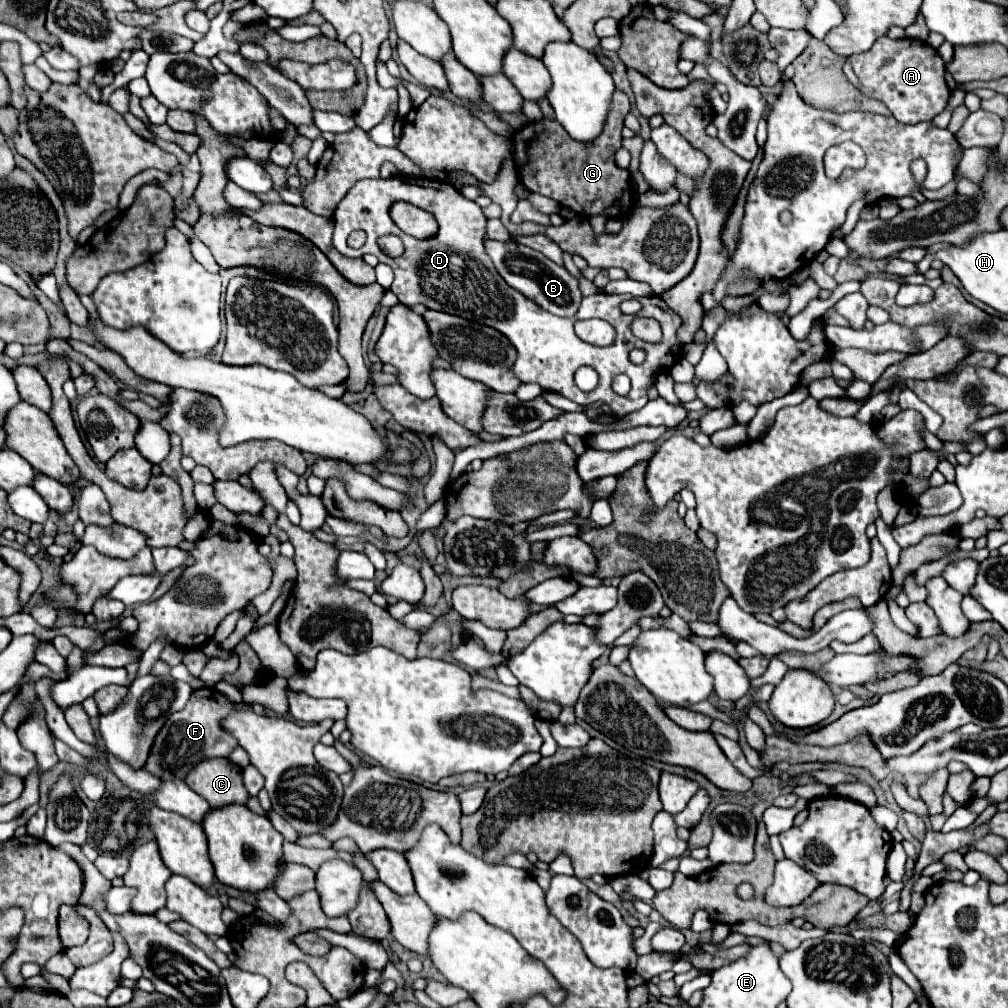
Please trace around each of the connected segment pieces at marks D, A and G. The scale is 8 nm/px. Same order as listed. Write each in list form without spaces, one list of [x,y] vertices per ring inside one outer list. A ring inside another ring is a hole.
[[[394,175],[390,179],[362,179],[358,181],[338,203],[334,211],[334,247],[346,255],[346,257],[362,257],[366,253],[372,253],[380,259],[380,263],[386,263],[394,269],[394,285],[390,287],[400,303],[404,305],[418,305],[424,303],[428,309],[444,311],[450,315],[460,315],[464,319],[472,319],[490,327],[496,327],[500,333],[504,333],[510,343],[518,351],[518,359],[514,363],[514,373],[524,379],[524,383],[538,383],[544,391],[554,391],[564,397],[568,397],[574,403],[580,405],[592,405],[592,403],[604,403],[612,409],[616,417],[624,417],[632,411],[642,409],[648,403],[648,389],[654,385],[656,377],[660,373],[666,373],[672,369],[672,365],[680,359],[678,355],[678,327],[682,325],[682,319],[678,313],[674,313],[662,297],[648,295],[648,297],[636,297],[642,303],[640,317],[654,317],[660,321],[664,337],[660,343],[644,343],[634,337],[630,331],[630,323],[636,319],[636,315],[624,315],[620,311],[620,303],[624,299],[634,299],[632,295],[608,295],[598,293],[592,297],[584,297],[582,301],[582,319],[598,317],[614,325],[618,337],[610,347],[594,347],[590,343],[584,343],[574,333],[574,319],[562,319],[556,315],[550,315],[540,305],[536,305],[532,299],[524,297],[514,287],[508,287],[508,283],[498,275],[492,259],[488,257],[484,249],[484,237],[486,237],[486,215],[482,213],[482,207],[466,197],[462,193],[446,183],[436,179],[410,179],[406,175]],[[396,199],[414,203],[420,209],[426,209],[432,213],[438,221],[438,235],[430,237],[428,241],[414,239],[406,235],[404,231],[398,231],[396,223],[390,219],[388,209],[390,203]],[[364,229],[368,239],[360,249],[350,249],[346,245],[346,239],[352,231]],[[382,235],[398,235],[404,243],[404,253],[400,257],[390,257],[378,247],[378,239]],[[640,347],[648,353],[648,359],[642,365],[634,365],[628,359],[628,353]],[[582,365],[590,365],[598,371],[600,383],[594,391],[584,393],[574,383],[574,371]],[[618,373],[626,373],[632,379],[632,393],[630,395],[616,395],[612,389],[612,379]]]
[[[884,35],[876,39],[870,51],[852,55],[852,59],[848,61],[852,63],[852,69],[860,79],[860,91],[886,103],[886,107],[900,123],[930,121],[944,109],[950,97],[944,81],[944,59],[938,55],[936,49],[920,39],[894,41]]]
[[[616,89],[604,133],[600,135],[600,139],[592,141],[590,149],[586,149],[584,143],[568,139],[568,133],[556,121],[544,119],[522,127],[512,137],[514,159],[518,165],[522,185],[532,193],[556,199],[560,205],[570,207],[584,217],[604,211],[608,211],[608,217],[624,217],[632,205],[632,193],[628,193],[630,173],[614,163],[614,153],[622,147],[620,131],[624,127],[624,117],[628,115],[628,111],[628,97]]]

